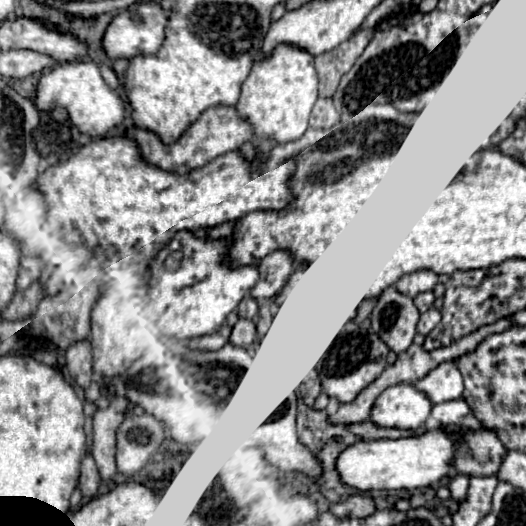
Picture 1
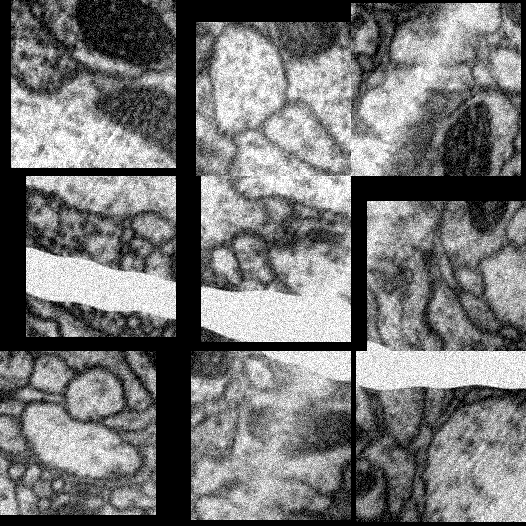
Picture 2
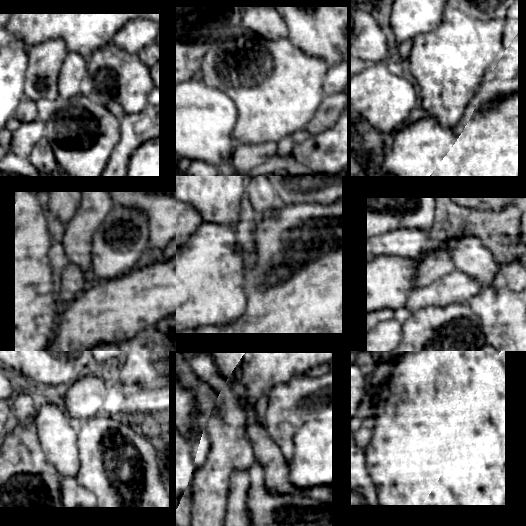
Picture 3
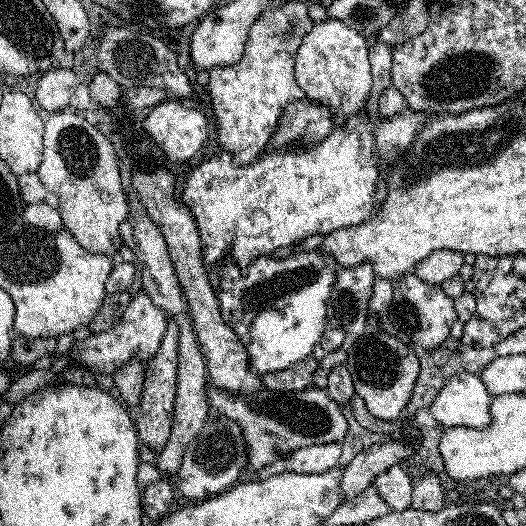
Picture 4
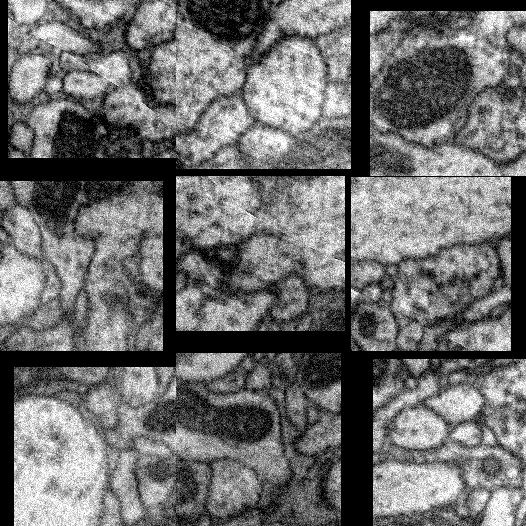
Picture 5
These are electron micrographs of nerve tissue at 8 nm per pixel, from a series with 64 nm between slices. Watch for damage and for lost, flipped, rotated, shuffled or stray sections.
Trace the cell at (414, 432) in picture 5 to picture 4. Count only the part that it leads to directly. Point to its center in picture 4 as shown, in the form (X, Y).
(464, 402)

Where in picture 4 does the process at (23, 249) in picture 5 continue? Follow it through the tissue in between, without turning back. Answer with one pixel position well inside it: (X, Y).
(45, 218)

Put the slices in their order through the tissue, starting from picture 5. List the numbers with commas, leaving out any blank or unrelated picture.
5, 1, 2, 3, 4

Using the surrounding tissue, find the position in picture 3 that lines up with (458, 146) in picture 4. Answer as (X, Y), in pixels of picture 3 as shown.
(332, 228)

